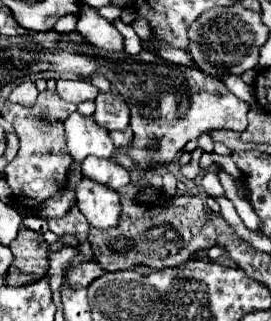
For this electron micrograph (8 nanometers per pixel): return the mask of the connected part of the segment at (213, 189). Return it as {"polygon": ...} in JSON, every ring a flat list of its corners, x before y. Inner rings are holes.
{"polygon":[[205,173,205,177,203,177,203,187,205,187,205,191,209,193,209,195,223,195,223,187,221,187,221,183,219,183,219,175,217,173]]}

